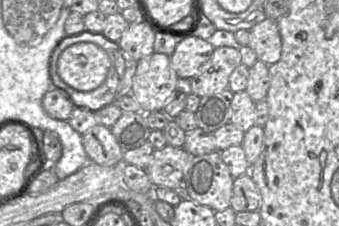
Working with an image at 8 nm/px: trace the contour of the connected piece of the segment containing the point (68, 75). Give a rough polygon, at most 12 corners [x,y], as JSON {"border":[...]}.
{"border":[[89,42],[69,46],[59,76],[79,92],[99,88],[110,67]]}

